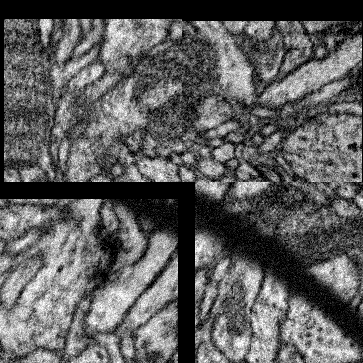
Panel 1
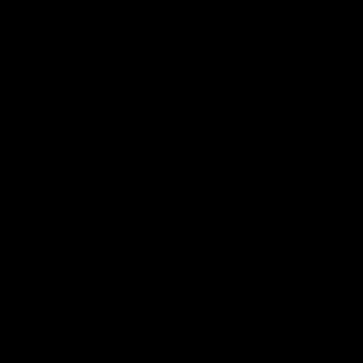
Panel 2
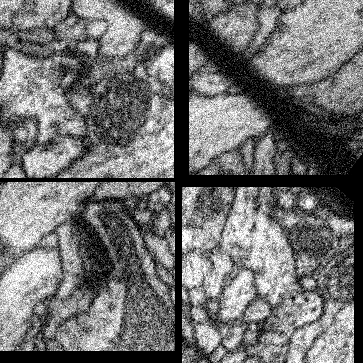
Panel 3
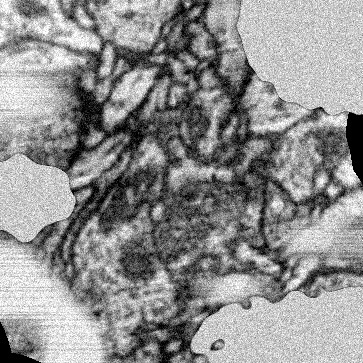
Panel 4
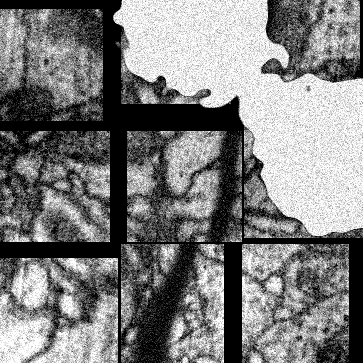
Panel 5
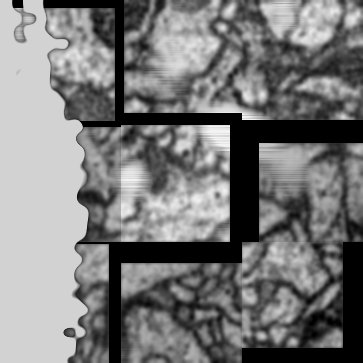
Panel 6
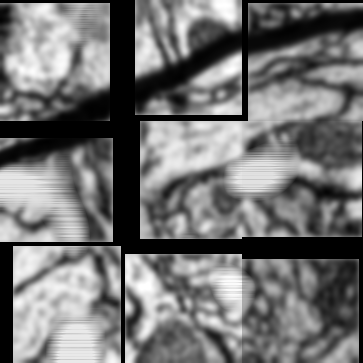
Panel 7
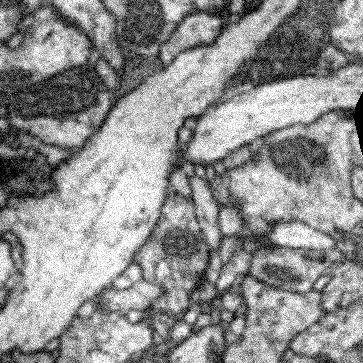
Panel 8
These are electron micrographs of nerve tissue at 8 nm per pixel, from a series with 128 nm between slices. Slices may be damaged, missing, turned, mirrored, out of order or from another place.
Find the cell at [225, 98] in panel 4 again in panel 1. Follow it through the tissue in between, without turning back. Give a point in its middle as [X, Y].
[235, 296]

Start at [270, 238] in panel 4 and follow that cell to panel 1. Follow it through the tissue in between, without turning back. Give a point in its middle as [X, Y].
[299, 49]

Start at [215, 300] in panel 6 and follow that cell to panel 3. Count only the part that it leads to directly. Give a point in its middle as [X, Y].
[247, 232]

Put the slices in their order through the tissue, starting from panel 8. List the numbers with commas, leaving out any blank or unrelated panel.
8, 5, 7, 3, 6, 1, 4

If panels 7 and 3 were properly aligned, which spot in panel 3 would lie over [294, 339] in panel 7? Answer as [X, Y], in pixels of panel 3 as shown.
[288, 323]

